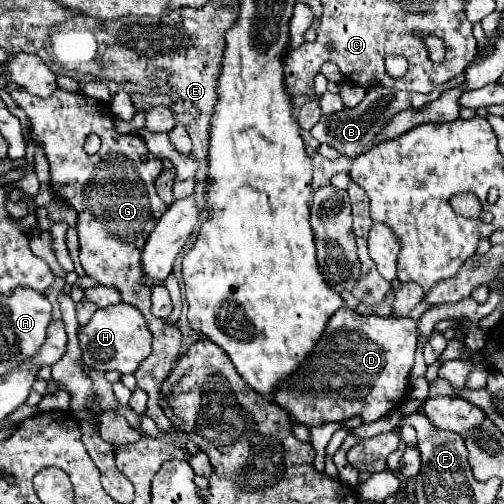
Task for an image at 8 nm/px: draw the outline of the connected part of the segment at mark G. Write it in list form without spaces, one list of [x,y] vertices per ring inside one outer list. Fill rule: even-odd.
[[[14,89],[10,97],[26,111],[32,123],[32,139],[44,149],[44,155],[50,163],[50,181],[52,191],[58,197],[64,197],[78,211],[78,237],[80,237],[80,263],[88,277],[94,277],[100,285],[108,285],[120,291],[122,301],[132,303],[144,311],[148,327],[152,331],[152,355],[140,363],[134,377],[138,387],[148,393],[146,415],[154,423],[168,431],[172,423],[164,417],[158,403],[160,389],[158,385],[168,377],[182,345],[182,333],[176,323],[168,319],[158,319],[150,311],[150,287],[144,285],[142,277],[142,249],[148,241],[148,235],[156,227],[158,219],[166,211],[166,205],[154,189],[154,179],[162,173],[162,161],[148,153],[146,143],[140,135],[128,133],[122,135],[114,127],[114,115],[108,111],[108,105],[86,97],[82,93],[68,93],[56,89],[50,97],[42,99],[24,89]],[[88,133],[96,133],[102,141],[102,147],[96,155],[84,151],[84,141]]]

